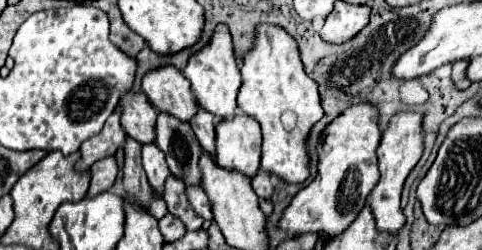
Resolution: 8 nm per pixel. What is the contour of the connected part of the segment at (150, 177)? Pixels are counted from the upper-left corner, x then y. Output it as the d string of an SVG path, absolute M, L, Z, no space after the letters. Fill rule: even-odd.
M143 145L143 169L147 173L147 181L159 197L163 195L165 181L169 177L169 167L163 159L163 151L157 145Z

